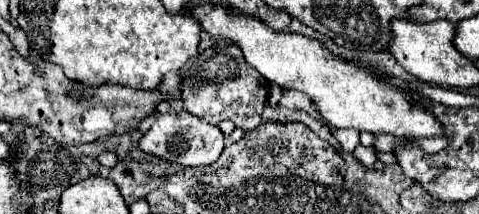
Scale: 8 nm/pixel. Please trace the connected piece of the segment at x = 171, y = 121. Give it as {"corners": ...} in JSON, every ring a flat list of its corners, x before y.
{"corners":[[166,112,158,114,156,122,150,126,150,130,140,138,138,148,146,154,158,156,162,160,180,164,180,166,208,166,218,160,224,148,224,134,218,126,212,126,204,122,202,118,196,118,194,114,182,112]]}

